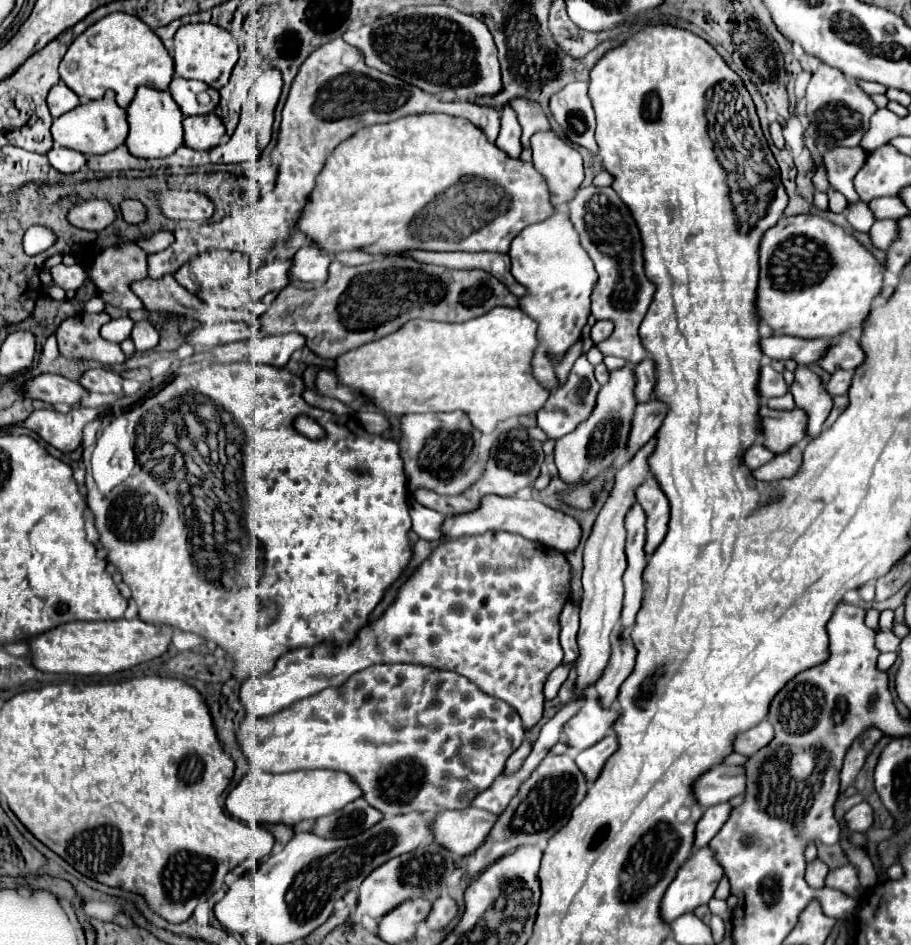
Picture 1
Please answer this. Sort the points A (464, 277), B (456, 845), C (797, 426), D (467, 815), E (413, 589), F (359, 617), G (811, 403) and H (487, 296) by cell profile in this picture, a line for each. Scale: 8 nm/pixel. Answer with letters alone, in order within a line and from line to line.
A H
B D
C
E
F
G

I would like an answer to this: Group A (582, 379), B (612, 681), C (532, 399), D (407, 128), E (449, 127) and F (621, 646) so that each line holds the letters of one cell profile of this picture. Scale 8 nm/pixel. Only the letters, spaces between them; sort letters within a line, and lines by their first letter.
A
B F
C
D E

